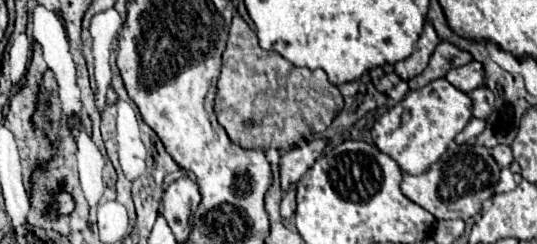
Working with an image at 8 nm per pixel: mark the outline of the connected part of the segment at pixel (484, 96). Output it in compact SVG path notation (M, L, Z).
M480 86L474 92L468 92L468 96L470 96L470 100L474 100L472 116L482 118L482 120L488 118L488 114L492 112L492 106L494 106L494 94L486 86Z

